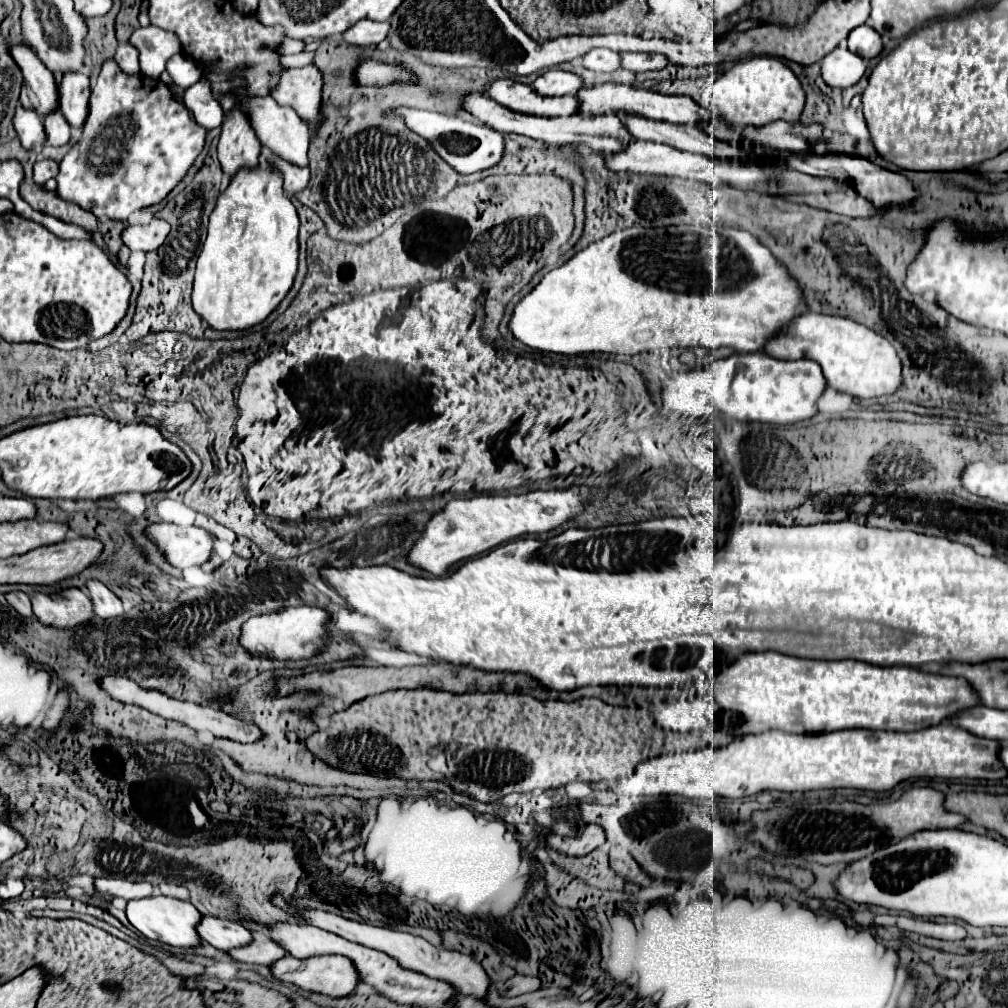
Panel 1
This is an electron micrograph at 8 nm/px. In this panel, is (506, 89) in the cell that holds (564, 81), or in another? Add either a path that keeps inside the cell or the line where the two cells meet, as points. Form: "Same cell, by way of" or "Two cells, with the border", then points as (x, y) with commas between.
Two cells, with the border (532, 85), (533, 89), (538, 94), (547, 97), (564, 96)

